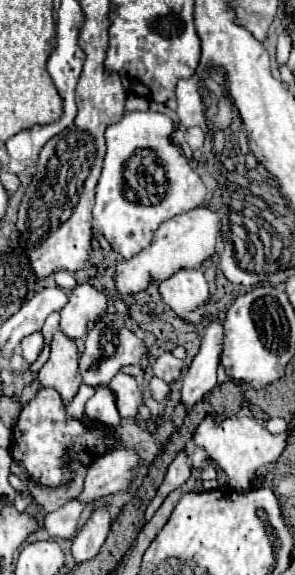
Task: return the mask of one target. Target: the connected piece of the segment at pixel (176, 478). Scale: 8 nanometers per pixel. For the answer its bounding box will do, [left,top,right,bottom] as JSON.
[145,451,191,521]

